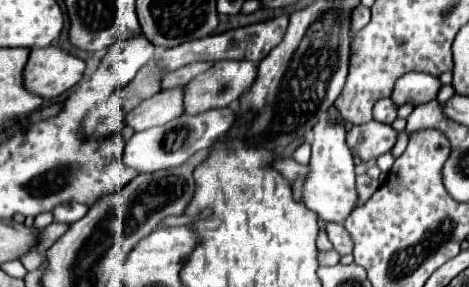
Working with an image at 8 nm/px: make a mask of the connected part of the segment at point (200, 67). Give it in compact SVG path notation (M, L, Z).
M199 61L199 63L193 63L193 65L185 65L173 73L169 73L169 77L165 77L165 89L171 89L171 87L177 87L177 85L185 85L189 83L193 77L197 77L199 73L205 73L205 69L211 69L213 63L207 61Z

